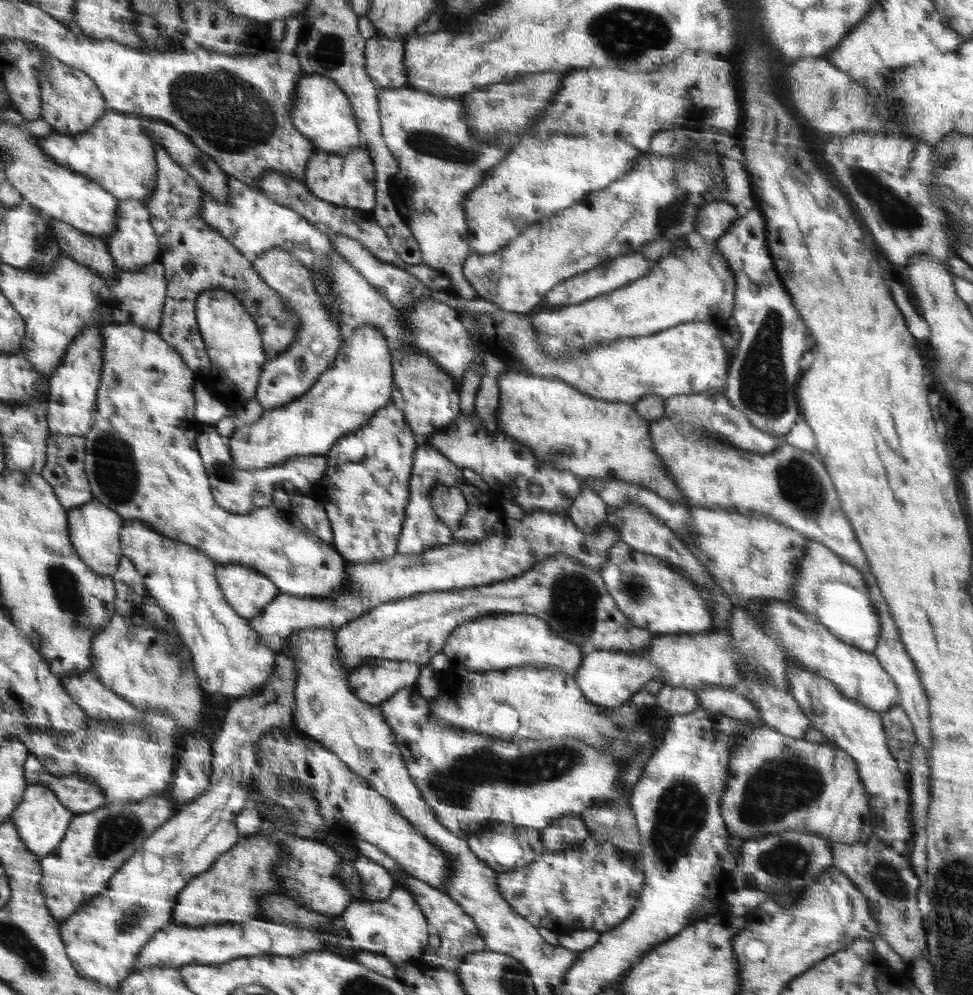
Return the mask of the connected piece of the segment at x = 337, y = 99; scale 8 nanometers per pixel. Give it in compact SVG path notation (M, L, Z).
M320 75L301 76L292 108L294 125L320 150L345 155L361 146L360 125L352 109L352 103L344 89L329 77Z

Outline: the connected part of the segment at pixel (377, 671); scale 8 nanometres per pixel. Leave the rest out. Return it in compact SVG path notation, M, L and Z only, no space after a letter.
M374 660L349 674L349 686L366 704L380 705L420 676L418 663Z

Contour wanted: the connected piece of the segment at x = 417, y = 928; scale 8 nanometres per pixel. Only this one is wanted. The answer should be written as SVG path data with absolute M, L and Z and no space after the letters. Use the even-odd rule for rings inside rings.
M395 887L391 895L383 901L366 901L365 903L353 901L349 904L348 910L338 918L360 950L385 956L397 966L414 964L424 969L438 968L432 966L422 953L428 944L431 929L420 905L413 899L408 889Z

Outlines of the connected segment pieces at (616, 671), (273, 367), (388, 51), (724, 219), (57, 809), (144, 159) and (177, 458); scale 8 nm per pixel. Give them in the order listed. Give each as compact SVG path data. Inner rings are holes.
M769 601L757 614L734 606L726 628L695 635L654 635L650 646L642 653L630 655L598 650L585 654L580 663L582 668L578 668L573 680L586 699L602 709L612 710L622 707L633 694L654 680L688 690L728 687L737 690L744 674L742 666L750 666L756 676L760 674L768 678L773 687L791 694L786 670L792 663L832 683L844 696L878 715L898 706L899 692L895 683L871 653L842 643L823 624L810 618L791 601Z
M275 246L252 263L262 280L275 290L278 300L282 300L282 304L290 307L301 320L301 328L297 330L291 347L269 360L261 372L256 398L265 411L284 406L315 386L322 374L336 362L337 355L344 346L346 331L329 317L329 313L320 302L320 294L317 293L311 272L290 250Z
M374 35L367 39L365 71L382 89L404 89L408 86L405 39Z
M716 201L698 211L694 232L701 234L710 243L714 243L732 227L732 222L738 218L740 214L733 204Z
M30 785L25 789L24 798L18 804L17 810L12 812L12 816L8 819L13 820L13 823L16 824L21 840L28 845L29 851L44 858L60 846L74 818L76 818L75 814L57 799L53 790L44 785Z
M108 111L105 116L88 132L80 135L63 135L53 132L41 137L41 148L58 162L58 165L68 166L76 173L82 173L92 181L96 181L102 188L109 190L118 200L146 198L150 192L154 193L158 180L158 166L151 138L140 124L139 117L118 111Z
M111 321L104 328L104 366L101 368L102 376L97 392L97 412L96 422L93 423L92 431L85 436L85 472L88 474L89 484L92 486L94 498L102 504L109 505L114 512L117 512L126 521L143 522L151 526L162 536L170 537L172 540L189 544L195 549L200 549L207 557L210 557L218 564L240 564L257 569L258 572L265 574L277 585L281 592L297 597L331 598L338 596L347 590L349 582L348 565L344 557L336 548L331 547L323 541L316 533L308 530L291 511L283 511L274 504L259 508L248 514L231 513L225 510L213 496L212 484L209 480L208 470L205 468L200 450L197 448L197 436L202 429L202 424L196 422L194 418L194 399L192 396L192 384L194 384L194 374L189 365L179 352L174 349L157 331L144 328L134 323L120 323Z

